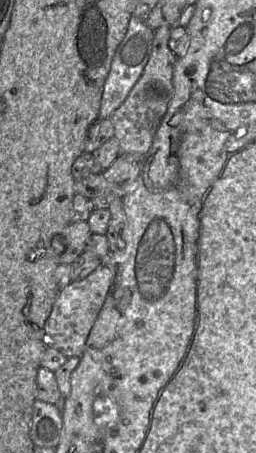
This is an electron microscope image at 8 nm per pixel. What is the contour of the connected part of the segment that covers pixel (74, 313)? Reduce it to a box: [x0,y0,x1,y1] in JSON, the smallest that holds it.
[44,262,113,358]

